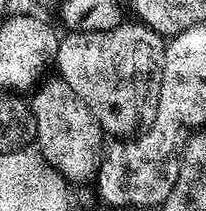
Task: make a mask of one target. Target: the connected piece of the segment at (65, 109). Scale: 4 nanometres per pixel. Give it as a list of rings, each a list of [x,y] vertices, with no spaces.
[[[60,77],[52,78],[46,78],[31,95],[37,130],[36,150],[40,151],[42,157],[56,167],[59,174],[70,184],[81,183],[84,179],[92,180],[96,176],[103,154],[102,129],[95,121],[91,109],[87,109],[87,105],[83,105],[83,101],[75,97],[73,90]]]

